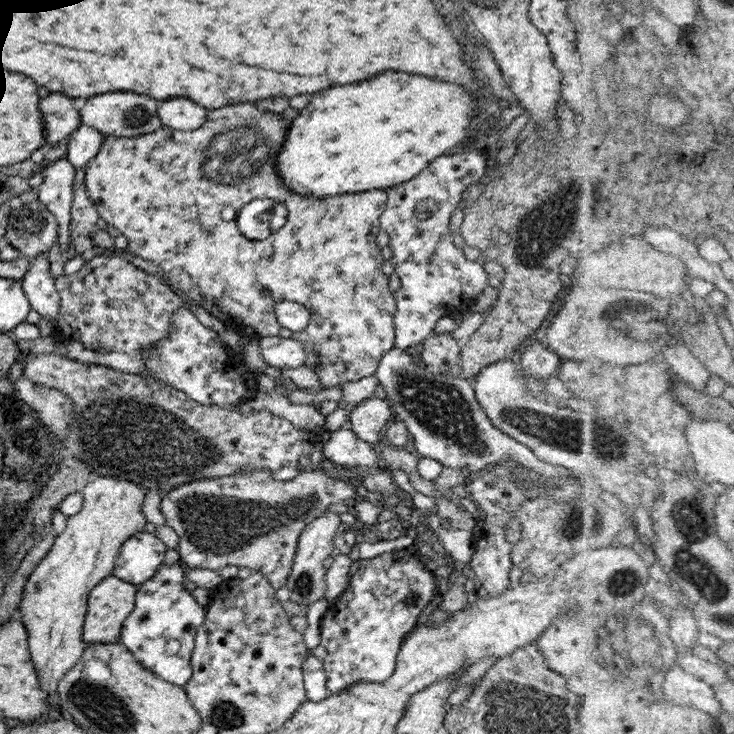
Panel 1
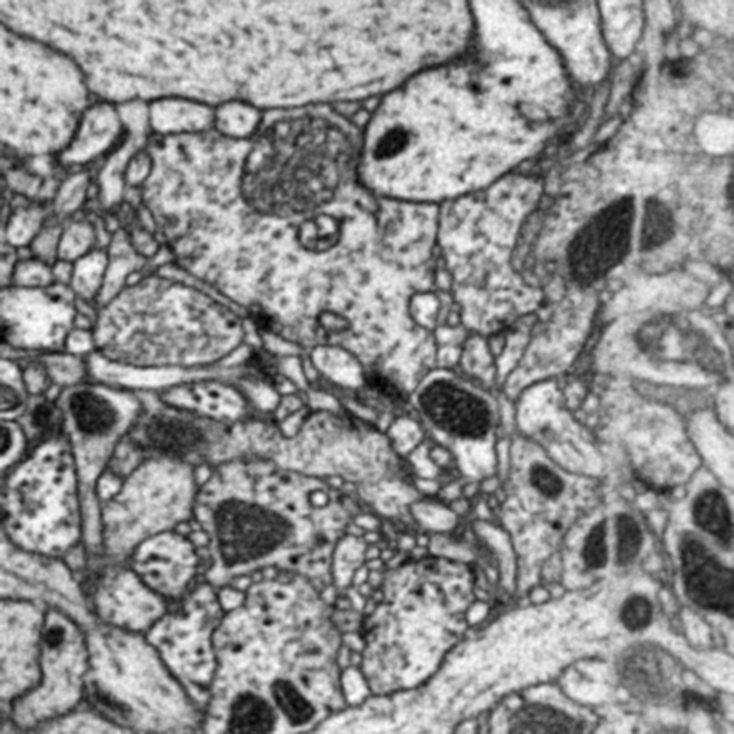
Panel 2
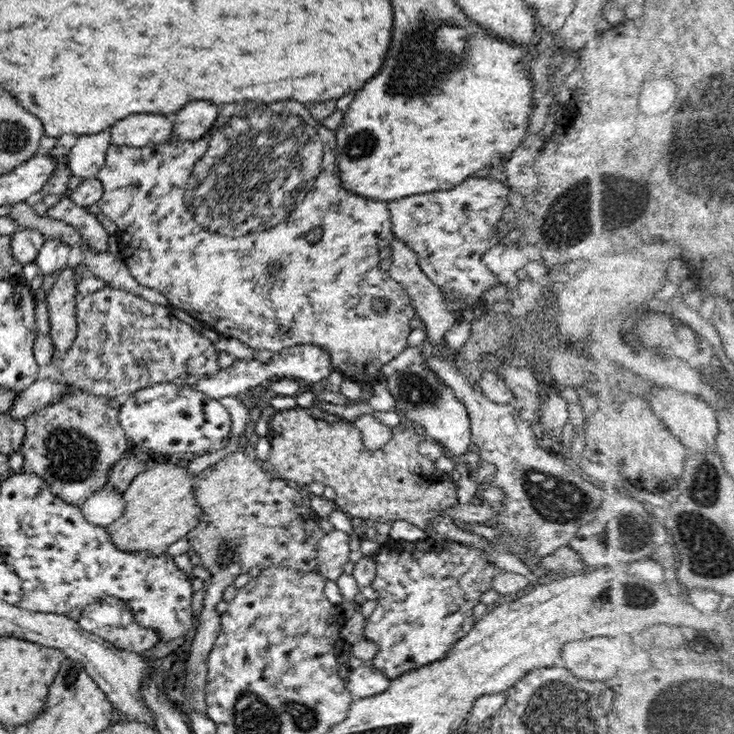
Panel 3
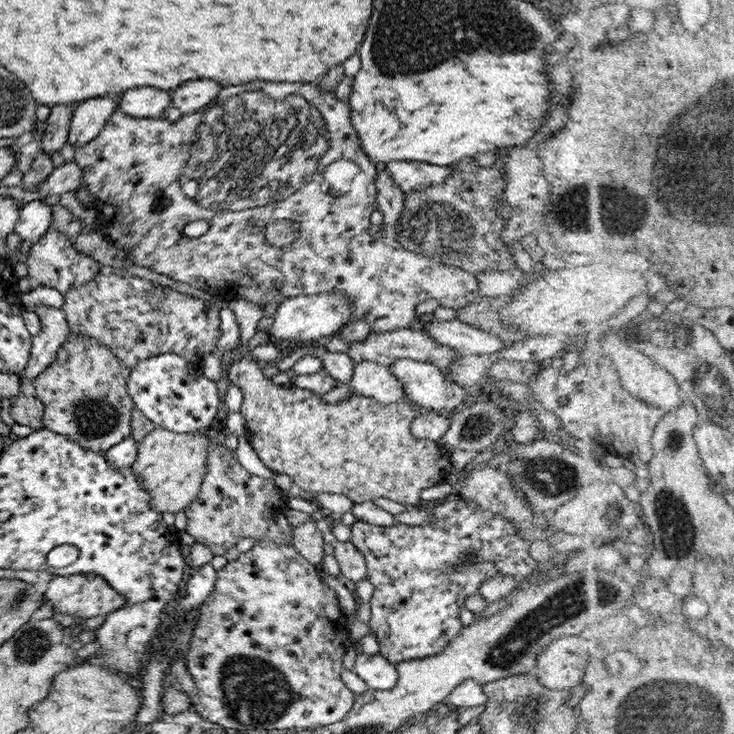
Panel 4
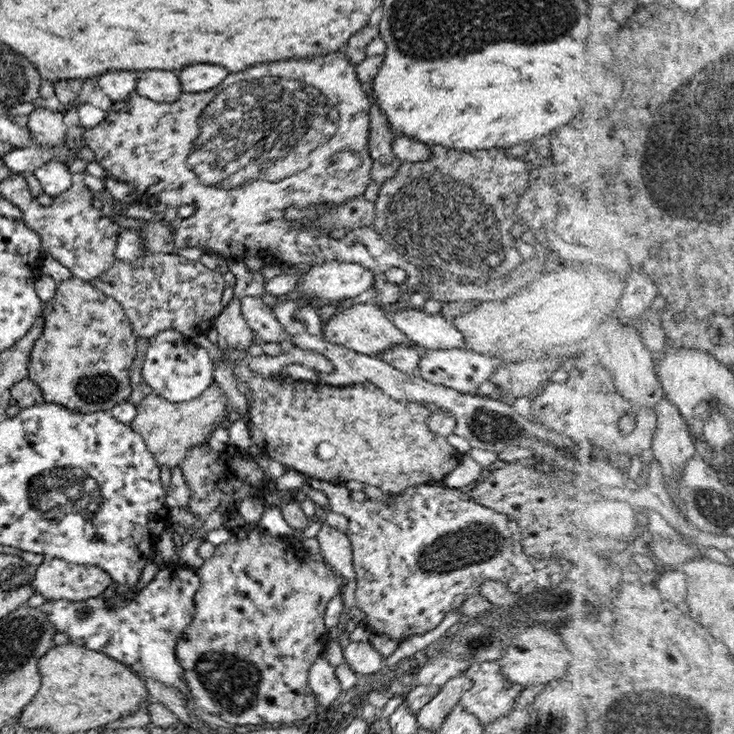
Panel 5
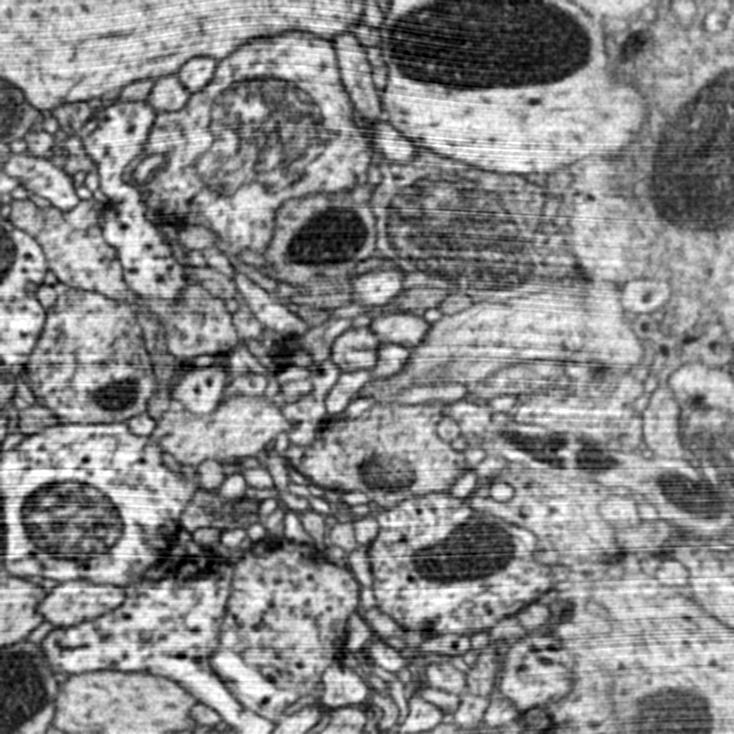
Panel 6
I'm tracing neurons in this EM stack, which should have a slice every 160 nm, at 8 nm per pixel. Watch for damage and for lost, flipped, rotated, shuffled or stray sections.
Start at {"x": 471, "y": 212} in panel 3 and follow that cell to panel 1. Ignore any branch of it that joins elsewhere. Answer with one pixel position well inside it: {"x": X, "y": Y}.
{"x": 437, "y": 281}

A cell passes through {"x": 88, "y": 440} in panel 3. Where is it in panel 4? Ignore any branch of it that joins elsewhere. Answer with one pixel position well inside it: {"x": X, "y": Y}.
{"x": 88, "y": 400}

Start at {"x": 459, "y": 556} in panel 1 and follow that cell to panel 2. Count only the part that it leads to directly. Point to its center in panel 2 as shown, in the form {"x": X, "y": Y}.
{"x": 419, "y": 459}

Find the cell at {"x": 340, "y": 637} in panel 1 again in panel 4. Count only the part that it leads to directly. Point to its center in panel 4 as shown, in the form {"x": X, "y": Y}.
{"x": 420, "y": 577}

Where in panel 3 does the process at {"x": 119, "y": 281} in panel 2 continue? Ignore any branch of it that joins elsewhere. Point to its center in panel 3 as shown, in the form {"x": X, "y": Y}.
{"x": 61, "y": 300}

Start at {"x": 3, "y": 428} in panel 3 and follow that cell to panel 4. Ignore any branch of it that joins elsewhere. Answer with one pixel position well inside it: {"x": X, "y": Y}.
{"x": 26, "y": 410}

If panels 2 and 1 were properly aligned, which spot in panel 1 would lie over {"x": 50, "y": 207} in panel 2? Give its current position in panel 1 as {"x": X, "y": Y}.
{"x": 0, "y": 196}

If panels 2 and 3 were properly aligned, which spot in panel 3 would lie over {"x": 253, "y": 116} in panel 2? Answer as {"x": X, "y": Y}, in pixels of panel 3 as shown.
{"x": 208, "y": 123}

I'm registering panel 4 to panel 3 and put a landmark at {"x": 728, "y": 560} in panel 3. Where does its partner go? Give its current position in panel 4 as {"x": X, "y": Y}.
{"x": 700, "y": 547}

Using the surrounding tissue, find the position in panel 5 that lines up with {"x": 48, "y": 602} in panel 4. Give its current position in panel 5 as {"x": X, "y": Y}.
{"x": 39, "y": 584}

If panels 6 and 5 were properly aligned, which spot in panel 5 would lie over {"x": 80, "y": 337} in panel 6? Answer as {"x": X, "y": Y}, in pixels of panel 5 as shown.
{"x": 77, "y": 325}

